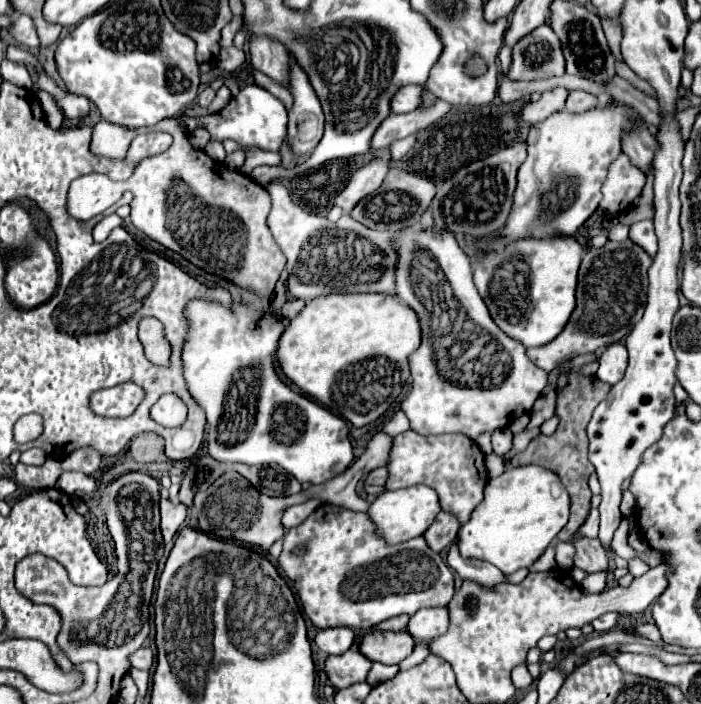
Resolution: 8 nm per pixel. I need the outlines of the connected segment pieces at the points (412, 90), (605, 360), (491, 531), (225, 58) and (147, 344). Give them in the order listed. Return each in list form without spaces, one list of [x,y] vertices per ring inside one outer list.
[[[416,86],[400,88],[390,100],[390,112],[406,114],[406,112],[416,110],[420,104],[420,94],[422,94],[422,88],[416,88]]]
[[[622,342],[618,344],[610,344],[602,350],[600,358],[598,358],[598,372],[596,376],[600,380],[604,380],[606,384],[616,384],[618,380],[622,380],[624,376],[624,370],[626,370],[626,364],[628,364],[628,352],[626,352],[626,346]]]
[[[538,464],[506,468],[498,478],[490,478],[484,500],[472,512],[468,524],[460,528],[460,552],[466,558],[480,558],[504,574],[532,566],[558,532],[566,526],[570,498],[560,478]]]
[[[234,46],[224,48],[224,50],[220,52],[220,56],[218,56],[218,66],[220,66],[222,70],[226,70],[226,72],[234,72],[234,70],[238,70],[238,66],[244,66],[244,64],[246,64],[246,54],[244,54],[244,50],[238,50],[238,48],[234,48]]]
[[[142,318],[138,338],[144,346],[146,358],[156,366],[170,366],[170,342],[166,340],[164,326],[156,318]]]

